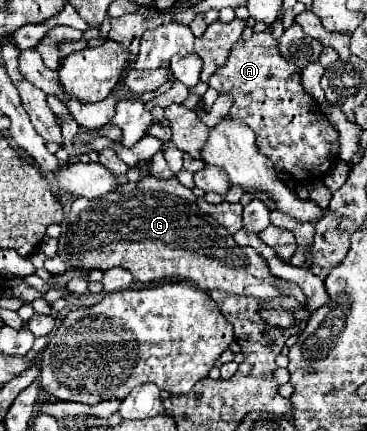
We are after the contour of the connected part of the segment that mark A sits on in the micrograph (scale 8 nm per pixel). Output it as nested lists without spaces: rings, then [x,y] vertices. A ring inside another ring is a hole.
[[[263,31],[263,33],[255,33],[249,41],[237,41],[237,45],[233,45],[233,49],[229,53],[227,63],[221,69],[217,69],[217,73],[213,73],[213,77],[209,79],[209,87],[217,89],[219,95],[233,97],[233,105],[231,105],[227,117],[231,121],[249,125],[257,135],[259,149],[267,157],[271,157],[271,161],[275,163],[275,169],[293,175],[295,181],[299,181],[299,183],[317,181],[339,159],[339,131],[321,113],[319,103],[303,91],[301,69],[297,65],[293,65],[291,61],[285,61],[279,55],[271,33]]]

